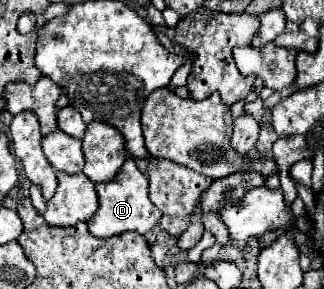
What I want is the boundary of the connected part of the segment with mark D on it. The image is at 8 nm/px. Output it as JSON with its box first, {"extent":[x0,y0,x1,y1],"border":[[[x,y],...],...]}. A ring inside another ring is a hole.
{"extent":[87,159,161,239],"border":[[[127,159],[123,163],[123,167],[115,175],[115,179],[111,179],[107,183],[97,183],[95,189],[99,193],[99,209],[87,221],[89,233],[103,239],[103,237],[119,235],[123,231],[137,231],[141,235],[151,231],[159,223],[159,219],[161,219],[161,211],[149,201],[147,185],[149,185],[147,177],[137,169],[133,159]]]}

